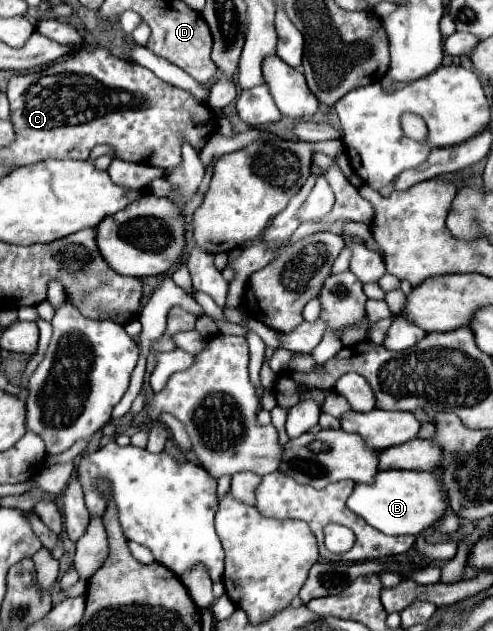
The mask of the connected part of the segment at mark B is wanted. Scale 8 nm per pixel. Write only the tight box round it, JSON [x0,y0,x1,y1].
[346,470,446,536]

